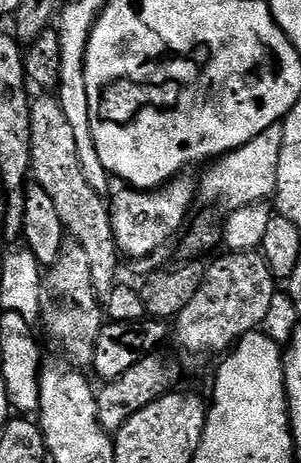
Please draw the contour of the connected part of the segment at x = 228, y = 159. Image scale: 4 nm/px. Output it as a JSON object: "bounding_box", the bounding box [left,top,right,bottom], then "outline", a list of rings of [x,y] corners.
{"bounding_box":[198,124,283,210],"outline":[[[281,124],[269,126],[259,137],[254,137],[248,145],[232,150],[216,159],[198,181],[199,200],[214,203],[222,201],[229,210],[248,204],[265,202],[277,192],[280,149],[283,148]]]}

